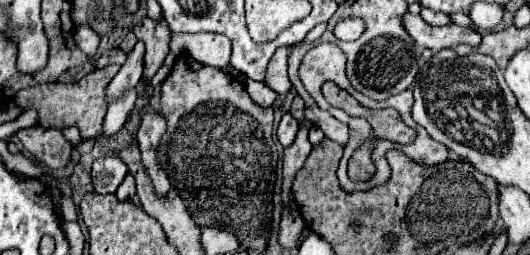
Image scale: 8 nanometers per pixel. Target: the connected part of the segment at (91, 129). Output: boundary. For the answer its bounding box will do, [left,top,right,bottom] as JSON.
[16,65,118,139]

